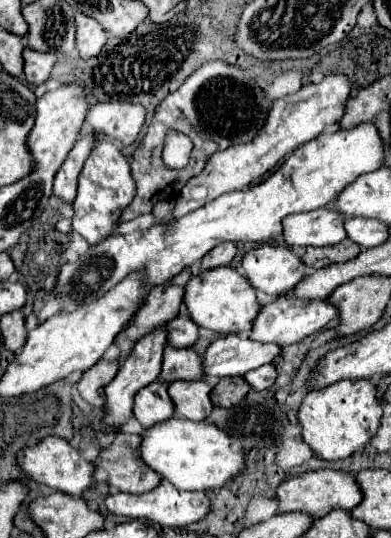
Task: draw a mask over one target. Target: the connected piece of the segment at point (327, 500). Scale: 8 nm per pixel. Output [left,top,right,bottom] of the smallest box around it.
[276,469,362,519]

